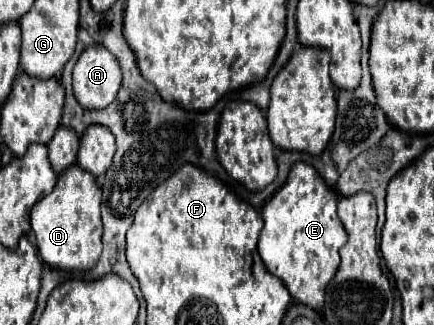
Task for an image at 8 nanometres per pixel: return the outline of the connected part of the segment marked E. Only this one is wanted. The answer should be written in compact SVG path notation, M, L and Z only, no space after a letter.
M296 163L284 187L262 209L264 229L258 239L258 253L266 269L284 281L290 295L312 309L322 309L324 289L340 265L338 251L348 241L344 225L336 215L336 203L338 195L324 183L318 171L308 163Z

